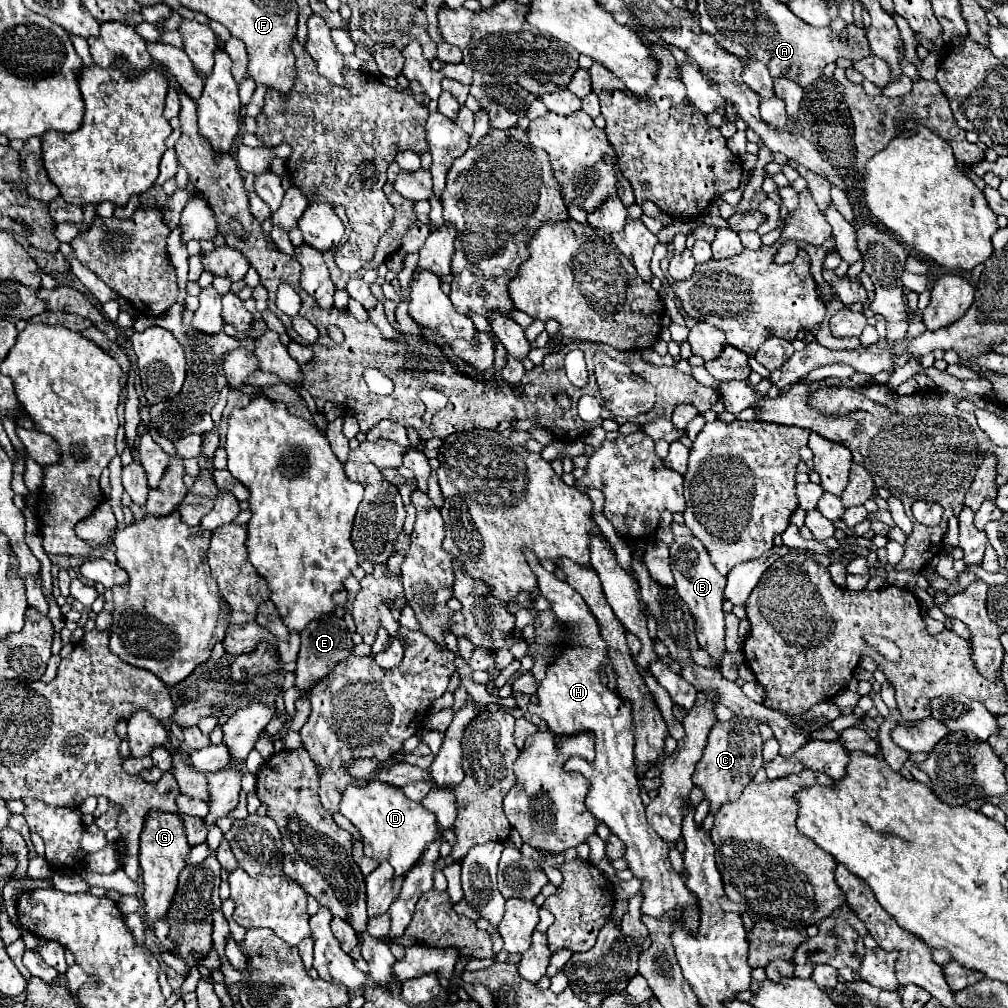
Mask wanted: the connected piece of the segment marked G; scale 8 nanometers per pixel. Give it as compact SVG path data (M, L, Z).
M153 810L145 816L143 832L141 832L141 848L139 848L139 864L143 870L143 902L147 912L147 924L153 928L157 918L165 918L171 898L177 890L177 876L185 868L185 858L189 854L189 844L185 840L185 826L183 818L171 812L157 812Z

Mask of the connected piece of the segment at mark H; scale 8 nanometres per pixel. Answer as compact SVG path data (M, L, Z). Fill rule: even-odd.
M523 550L527 564L539 578L539 594L547 598L557 622L565 632L569 632L569 644L561 648L561 656L549 664L545 680L539 682L537 688L537 704L529 702L529 710L539 714L553 734L575 734L589 730L595 734L595 760L587 762L583 758L569 758L565 762L565 770L577 770L591 782L591 792L587 794L587 808L589 812L605 822L615 836L619 836L625 846L625 860L633 874L645 880L643 894L645 902L641 912L653 918L661 918L669 914L671 918L681 914L685 926L695 932L699 918L697 918L697 898L687 888L683 876L671 868L669 862L669 844L653 832L645 818L645 806L641 802L641 786L635 770L635 756L633 756L633 720L631 708L625 704L611 688L603 686L597 674L599 664L605 660L605 642L599 636L599 626L595 616L589 612L583 598L563 580L559 580L553 572L547 572L537 556L529 550Z

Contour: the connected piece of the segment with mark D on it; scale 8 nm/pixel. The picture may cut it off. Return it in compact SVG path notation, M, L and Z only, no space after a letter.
M369 782L365 786L349 784L345 788L339 812L353 822L363 836L365 856L377 862L387 860L395 868L395 876L407 874L423 854L425 846L437 838L437 818L425 810L421 802L409 800L397 786L383 782Z

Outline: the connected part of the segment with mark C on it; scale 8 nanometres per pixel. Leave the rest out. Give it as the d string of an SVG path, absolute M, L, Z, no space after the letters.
M733 716L727 722L717 720L707 736L707 746L693 772L693 784L705 790L705 798L711 802L711 810L717 812L723 802L737 800L737 794L751 782L749 778L763 766L763 740L759 734L759 722L743 716Z

